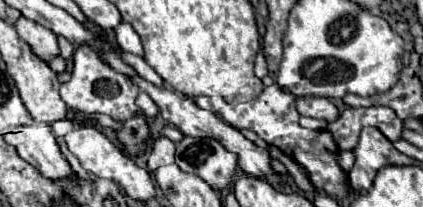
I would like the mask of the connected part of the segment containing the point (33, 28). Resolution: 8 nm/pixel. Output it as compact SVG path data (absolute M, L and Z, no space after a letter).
M20 16L16 20L16 30L18 30L18 36L32 48L32 52L44 60L44 62L50 62L54 56L58 56L58 42L56 42L56 34L24 16Z

